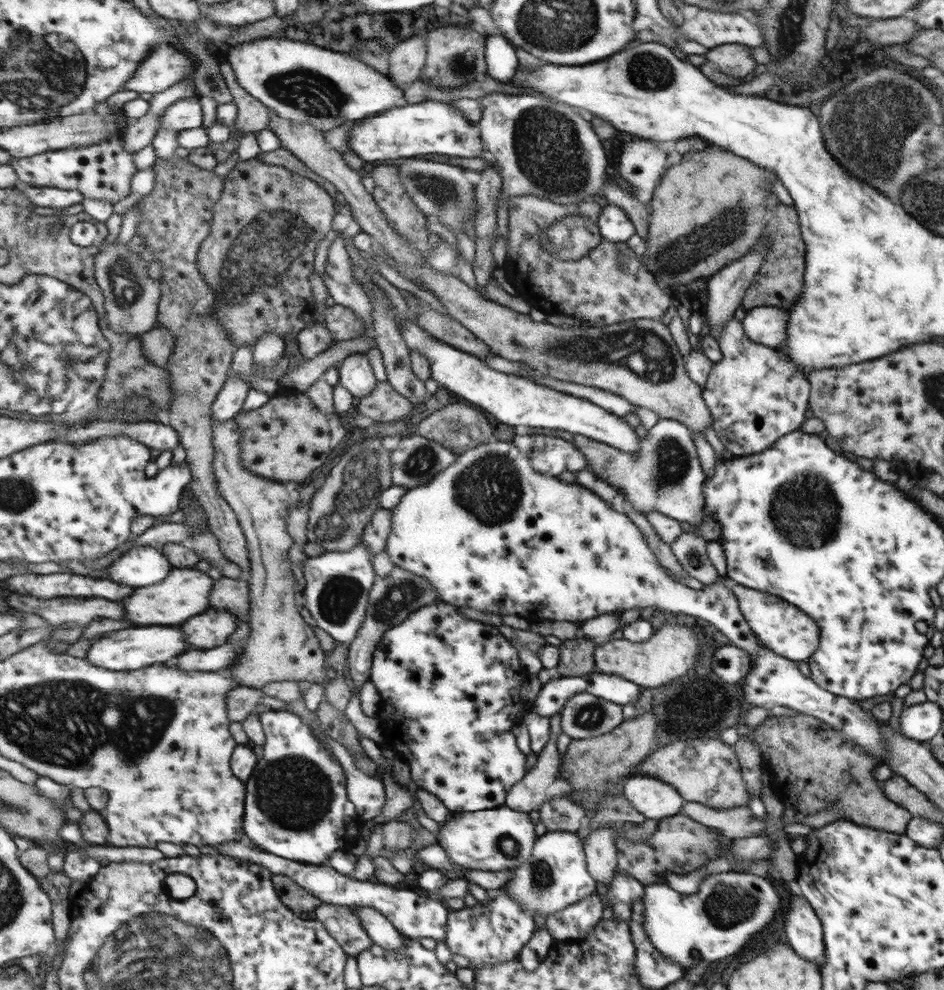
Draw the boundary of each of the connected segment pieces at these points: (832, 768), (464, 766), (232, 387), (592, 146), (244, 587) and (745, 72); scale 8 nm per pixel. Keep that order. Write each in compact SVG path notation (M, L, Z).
M798 713L789 717L769 715L755 729L742 724L735 731L739 737L749 737L759 747L762 766L769 771L773 792L780 796L783 806L787 805L797 813L816 814L834 802L840 809L838 820L905 834L907 823L913 816L902 805L891 801L882 792L880 782L873 778L873 770L882 762L863 752L838 729Z
M438 600L435 606L425 606L414 612L409 619L391 628L383 636L383 640L379 642L375 652L370 680L381 697L381 708L377 717L382 722L382 736L387 747L407 761L411 769L411 779L420 788L440 798L448 809L454 812L475 812L503 806L509 786L521 781L523 774L525 774L525 756L515 746L515 738L511 734L511 728L515 726L517 718L523 714L526 702L519 698L519 690L521 690L521 684L528 678L529 674L517 659L517 650L509 645L509 642L497 632L494 626L469 620L469 618L461 616L453 604Z
M229 377L214 400L212 416L217 420L222 420L222 422L234 420L240 413L239 410L243 408L250 388L251 385L244 380Z
M490 93L480 99L482 115L478 120L478 134L482 144L495 158L499 167L504 200L517 196L532 195L554 201L555 204L577 204L593 197L601 188L605 176L605 152L601 148L596 132L591 130L589 121L585 121L566 104L545 99L537 95L515 95Z
M221 577L216 581L210 596L210 606L217 610L235 613L239 618L238 626L250 616L250 581L244 577L231 580Z
M722 44L703 55L705 62L714 64L723 74L733 78L750 77L759 70L752 59L750 47L740 44Z

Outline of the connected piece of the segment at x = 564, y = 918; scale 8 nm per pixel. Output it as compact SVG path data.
M593 893L591 896L565 906L557 914L549 914L545 918L544 926L552 940L581 940L587 936L587 933L593 931L595 924L602 919L604 909L599 898L600 895Z

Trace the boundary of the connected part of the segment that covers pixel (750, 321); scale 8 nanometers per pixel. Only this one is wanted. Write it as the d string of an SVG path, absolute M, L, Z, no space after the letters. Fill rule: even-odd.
M752 307L744 311L743 332L750 341L778 349L786 342L788 312L777 307Z

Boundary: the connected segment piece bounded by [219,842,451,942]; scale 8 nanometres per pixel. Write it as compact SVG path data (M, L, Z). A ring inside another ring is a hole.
M242 842L219 844L219 852L222 855L231 855L244 861L262 864L269 867L274 875L282 874L291 877L324 903L349 907L359 905L373 907L389 919L404 936L414 939L433 938L436 942L446 940L448 917L451 911L445 901L433 900L430 896L421 896L409 889L393 889L392 885L378 883L375 879L361 882L351 875L340 874L329 864L311 865L287 860L263 850L259 852L245 846Z

